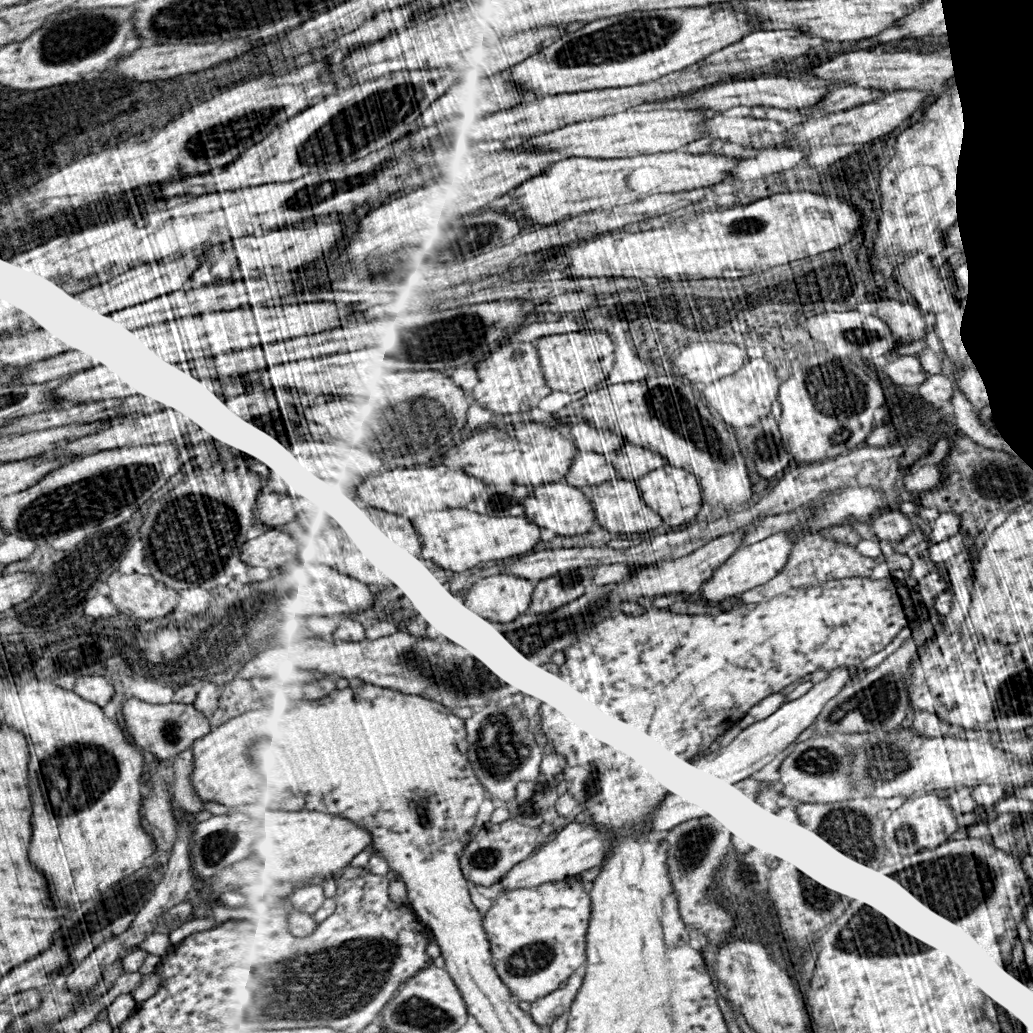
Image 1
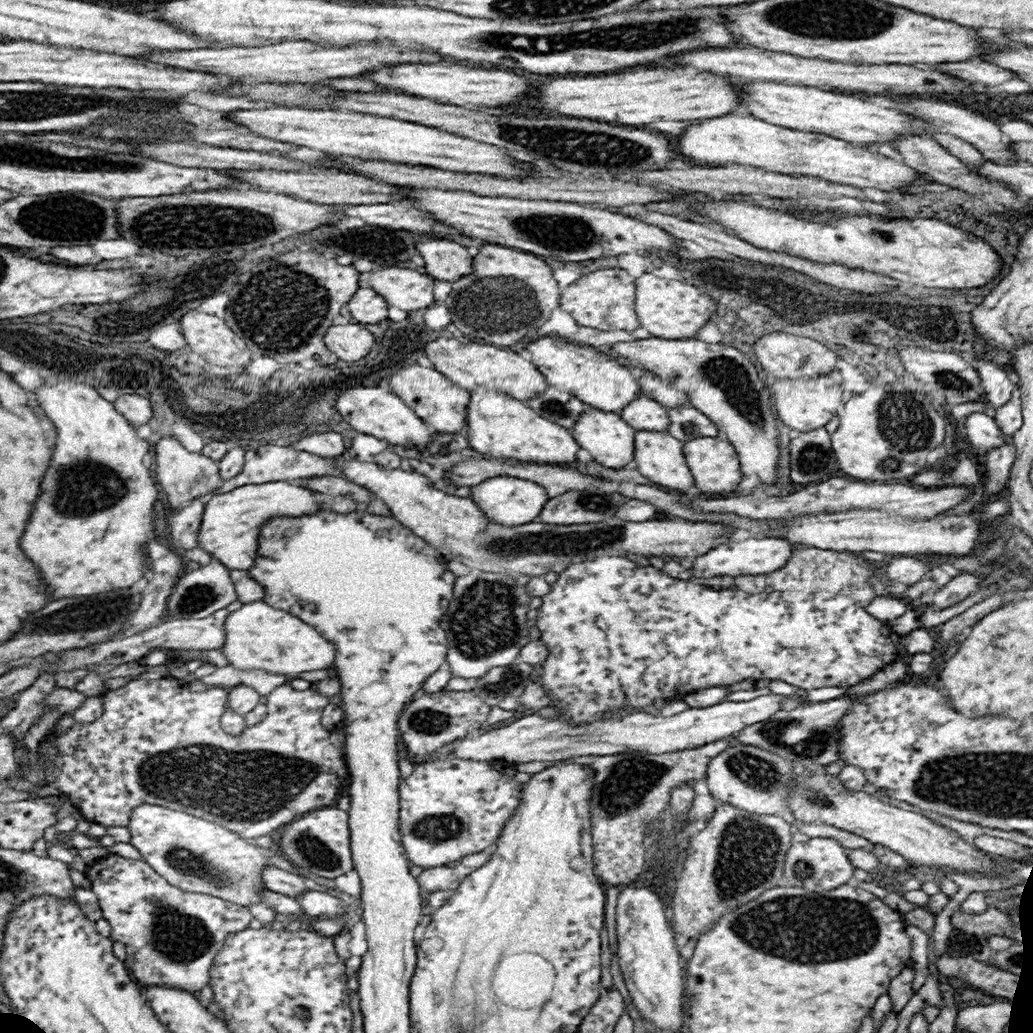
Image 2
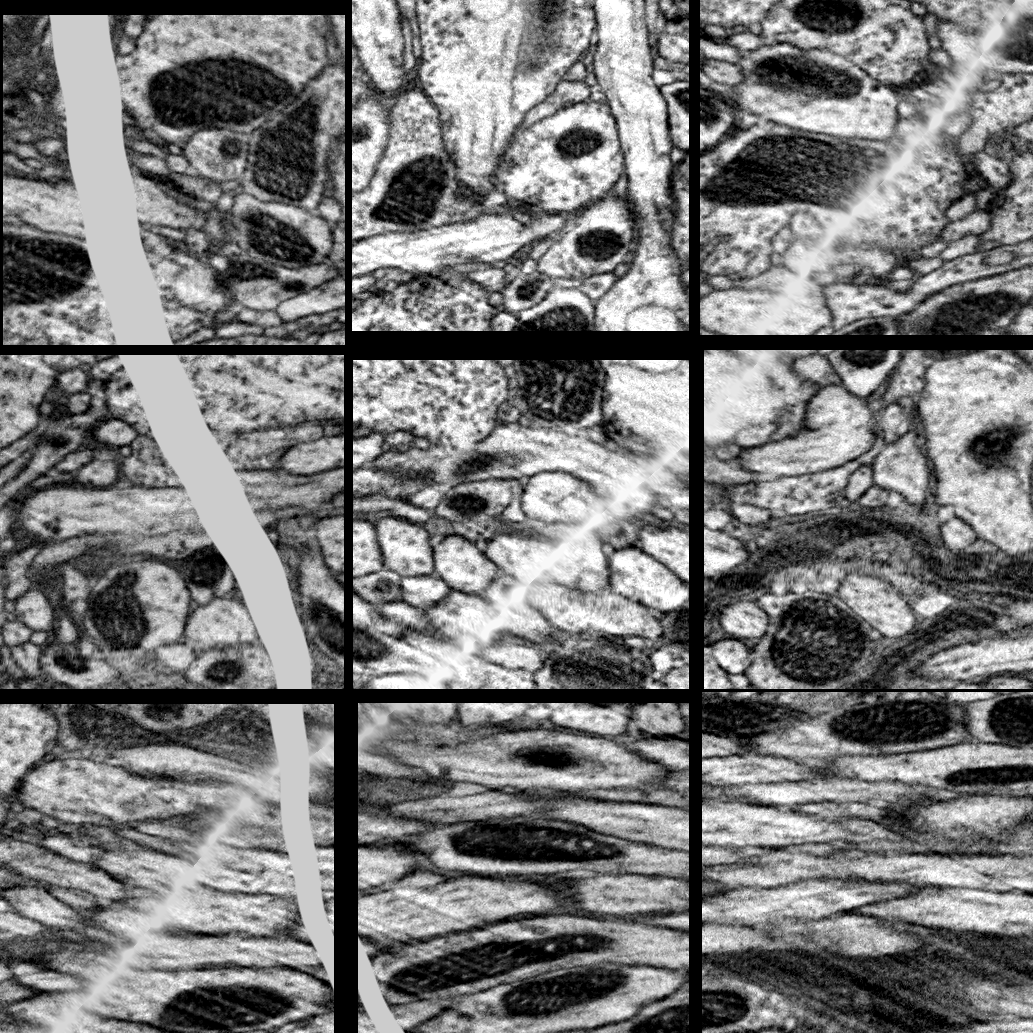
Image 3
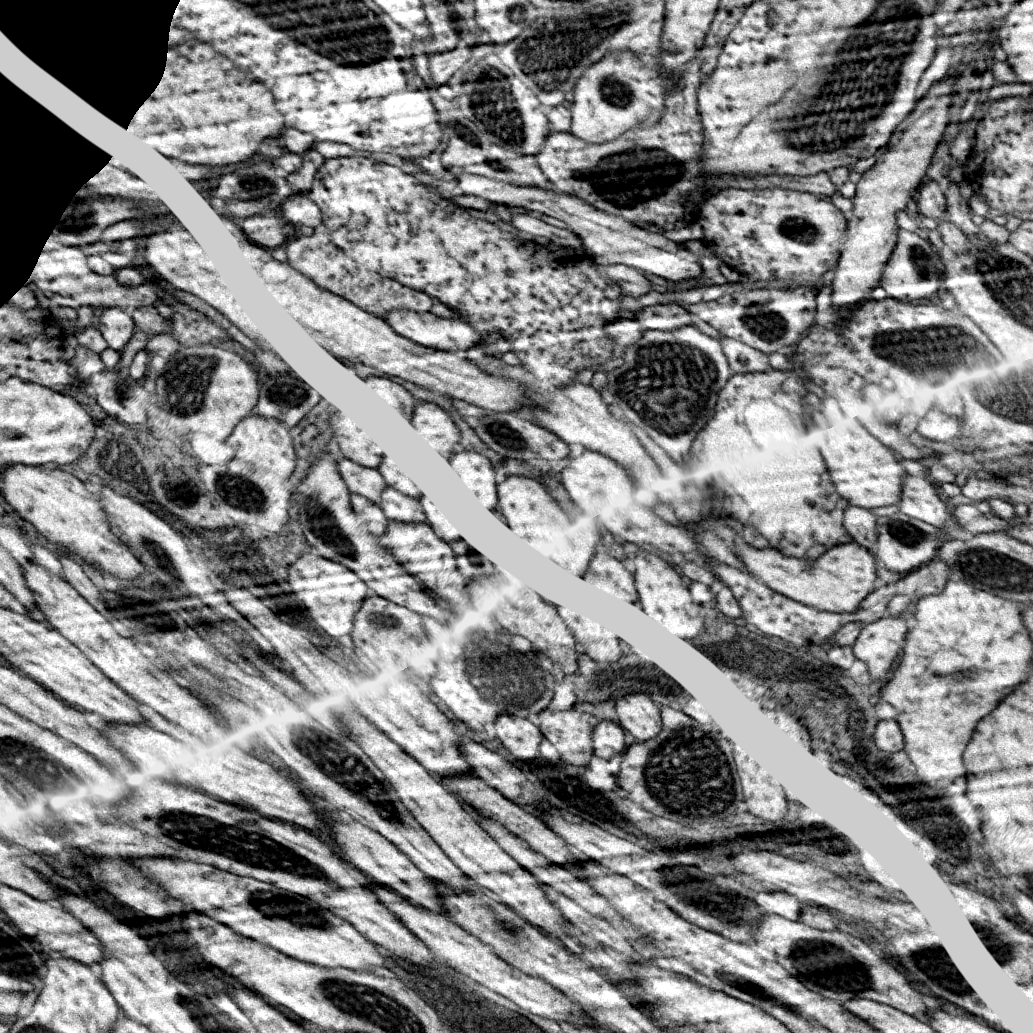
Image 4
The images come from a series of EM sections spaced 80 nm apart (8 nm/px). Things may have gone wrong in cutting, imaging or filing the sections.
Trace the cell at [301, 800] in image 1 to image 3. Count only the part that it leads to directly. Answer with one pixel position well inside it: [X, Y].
[664, 401]

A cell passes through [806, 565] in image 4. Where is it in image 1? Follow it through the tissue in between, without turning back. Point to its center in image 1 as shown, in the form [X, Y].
[223, 774]

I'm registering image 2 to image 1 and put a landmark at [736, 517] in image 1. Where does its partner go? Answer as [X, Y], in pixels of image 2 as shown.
[759, 506]

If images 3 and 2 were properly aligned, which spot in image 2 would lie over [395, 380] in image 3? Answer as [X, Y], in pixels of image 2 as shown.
[668, 630]

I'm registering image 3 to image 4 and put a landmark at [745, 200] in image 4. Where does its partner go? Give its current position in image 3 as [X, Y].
[514, 149]

